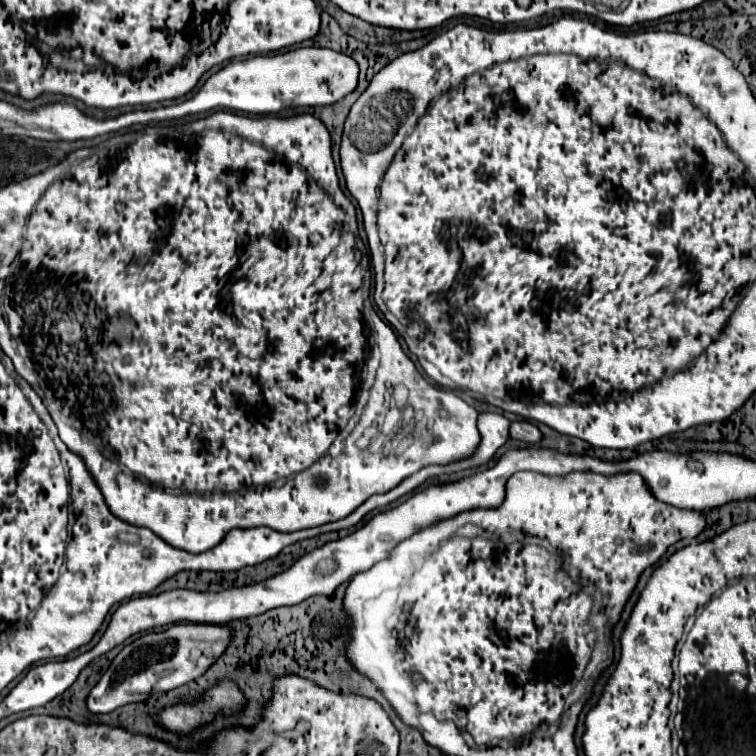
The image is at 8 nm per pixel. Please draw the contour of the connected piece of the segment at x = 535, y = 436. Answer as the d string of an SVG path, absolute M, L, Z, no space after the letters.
M516 420L516 422L512 422L512 426L510 426L510 436L516 438L516 440L522 440L522 442L526 442L526 444L532 444L532 446L542 442L542 432L540 432L534 424L530 424L530 422L526 422L526 420Z

